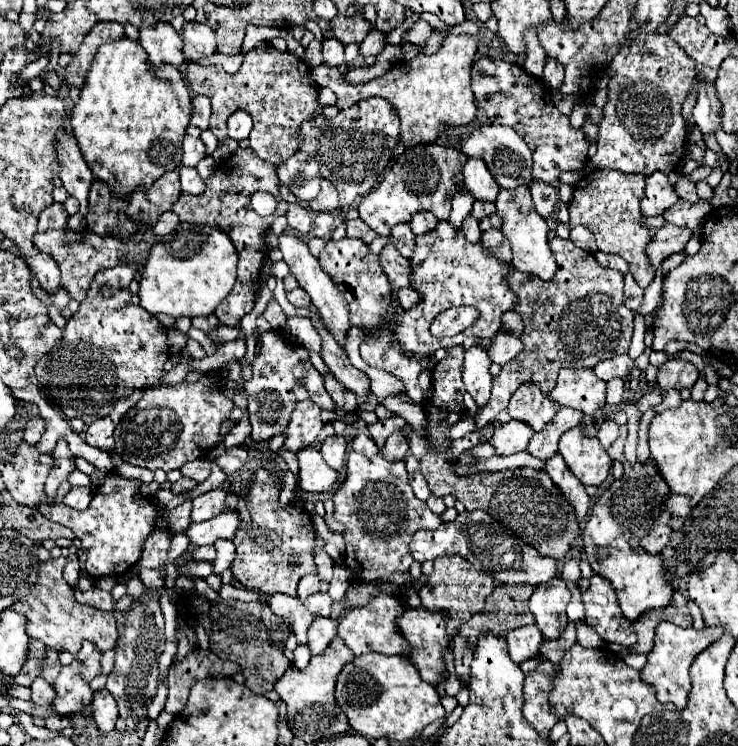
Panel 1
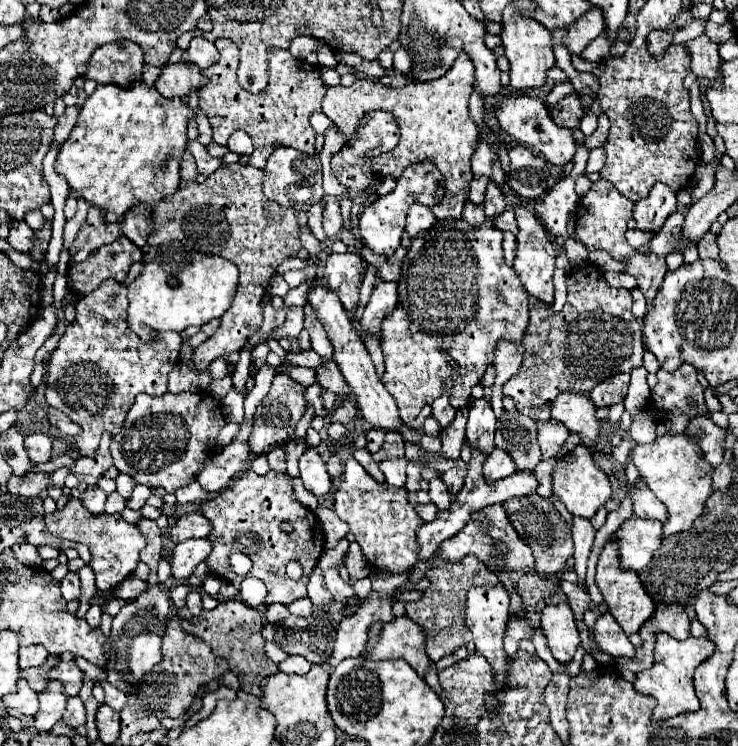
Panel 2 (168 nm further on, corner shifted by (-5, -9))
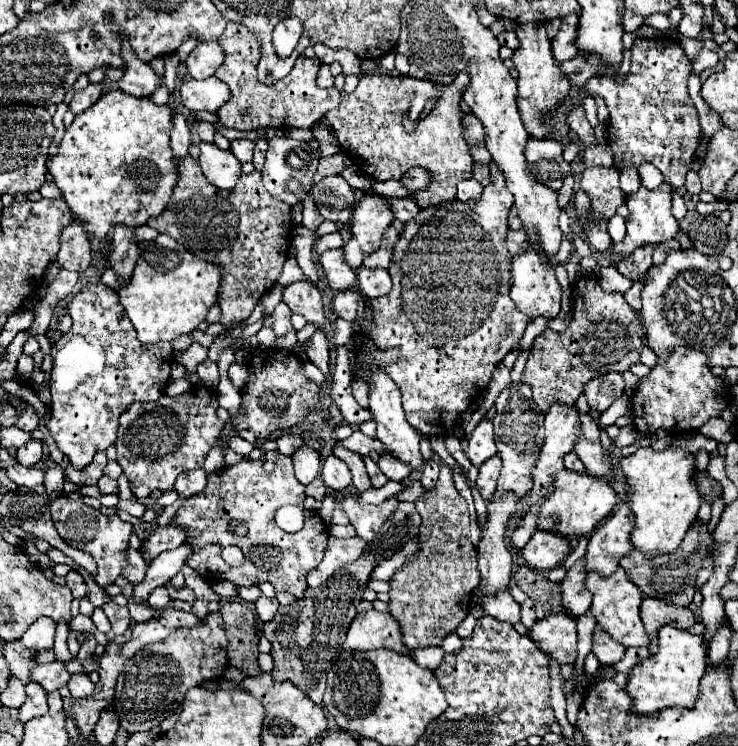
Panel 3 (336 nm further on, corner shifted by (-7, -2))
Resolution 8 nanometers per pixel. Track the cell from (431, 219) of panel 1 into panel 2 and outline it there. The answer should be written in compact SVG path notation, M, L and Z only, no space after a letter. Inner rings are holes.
M416 204L410 212L408 212L408 220L406 220L406 232L414 238L422 232L428 232L432 226L436 224L436 216L432 214L430 208Z

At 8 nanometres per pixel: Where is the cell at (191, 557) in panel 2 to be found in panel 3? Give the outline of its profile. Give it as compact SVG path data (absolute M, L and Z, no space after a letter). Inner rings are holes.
M184 543L182 547L174 549L174 551L164 551L164 555L160 555L158 559L150 561L148 569L146 569L146 577L142 583L134 585L132 591L132 599L136 603L146 603L148 595L160 587L160 585L168 585L170 579L182 569L186 557L190 553L190 547Z

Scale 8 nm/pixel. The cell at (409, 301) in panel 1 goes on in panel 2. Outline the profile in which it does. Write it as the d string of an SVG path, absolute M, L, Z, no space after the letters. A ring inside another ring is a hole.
M378 282L374 286L370 300L365 308L360 325L364 332L382 336L382 320L386 314L392 314L398 306L398 284L396 282Z

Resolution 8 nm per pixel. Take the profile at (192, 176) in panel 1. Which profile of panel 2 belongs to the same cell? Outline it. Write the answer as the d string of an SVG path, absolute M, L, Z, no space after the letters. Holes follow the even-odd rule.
M188 150L184 152L184 162L182 162L182 166L180 166L180 174L182 174L184 180L190 180L190 182L196 180L196 176L198 176L194 158L192 158L192 154L188 154Z

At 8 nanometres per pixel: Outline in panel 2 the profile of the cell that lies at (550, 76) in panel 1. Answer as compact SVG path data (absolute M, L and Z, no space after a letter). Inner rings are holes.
M572 92L566 98L562 98L554 108L550 108L550 114L552 114L552 120L558 126L566 126L566 128L578 130L580 128L580 118L584 116L578 94Z

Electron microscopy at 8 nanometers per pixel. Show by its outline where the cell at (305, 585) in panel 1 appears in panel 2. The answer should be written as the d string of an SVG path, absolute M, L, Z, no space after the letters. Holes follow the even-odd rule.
M314 568L312 576L310 576L310 584L308 584L308 598L312 600L314 606L328 606L332 604L332 594L324 584L324 576L320 568Z

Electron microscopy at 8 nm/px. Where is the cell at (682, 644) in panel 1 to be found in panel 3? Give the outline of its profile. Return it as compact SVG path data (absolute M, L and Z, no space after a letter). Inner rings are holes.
M664 625L658 633L658 653L650 655L648 659L644 659L642 663L634 665L628 671L628 683L624 691L632 699L630 711L646 715L672 705L694 707L700 679L706 673L706 653L702 641L704 641L702 635L692 635L688 631Z

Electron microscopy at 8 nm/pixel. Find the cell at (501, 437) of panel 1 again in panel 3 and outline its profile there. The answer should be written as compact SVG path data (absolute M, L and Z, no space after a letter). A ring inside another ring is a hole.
M498 455L490 457L486 463L480 465L480 469L478 469L478 479L476 479L476 489L480 491L480 495L482 495L484 501L488 501L488 499L494 495L500 469L502 469L502 461L498 459Z

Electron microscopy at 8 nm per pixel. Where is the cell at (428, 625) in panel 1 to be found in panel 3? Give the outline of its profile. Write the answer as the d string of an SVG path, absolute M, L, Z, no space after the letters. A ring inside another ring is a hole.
M376 609L362 611L354 617L342 647L348 651L384 647L396 653L412 653L402 645L402 633L398 631L398 623L394 623L394 619L388 613L380 613Z

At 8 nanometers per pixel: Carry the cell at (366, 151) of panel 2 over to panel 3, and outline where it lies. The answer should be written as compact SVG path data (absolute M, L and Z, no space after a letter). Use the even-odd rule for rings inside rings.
M336 153L332 157L320 157L320 163L318 163L318 169L314 173L314 179L312 179L312 185L316 181L320 181L322 177L326 175L336 175L344 169L344 153Z

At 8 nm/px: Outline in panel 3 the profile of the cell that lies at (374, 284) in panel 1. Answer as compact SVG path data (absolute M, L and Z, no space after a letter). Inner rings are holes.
M342 249L324 251L320 255L320 265L334 291L346 291L356 285L356 271L342 259Z

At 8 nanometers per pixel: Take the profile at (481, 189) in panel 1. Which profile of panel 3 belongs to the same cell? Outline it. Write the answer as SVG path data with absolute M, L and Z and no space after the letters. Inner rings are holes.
M472 113L462 115L462 127L464 127L464 139L470 145L484 145L484 127L480 119L476 119Z

